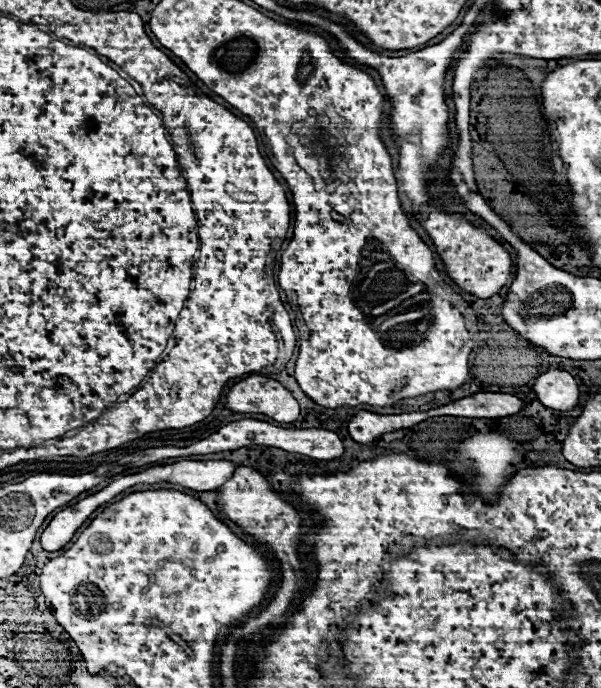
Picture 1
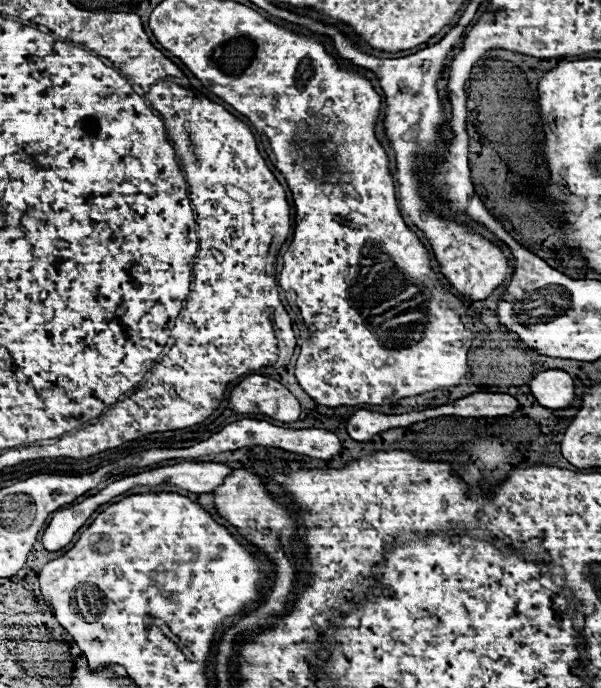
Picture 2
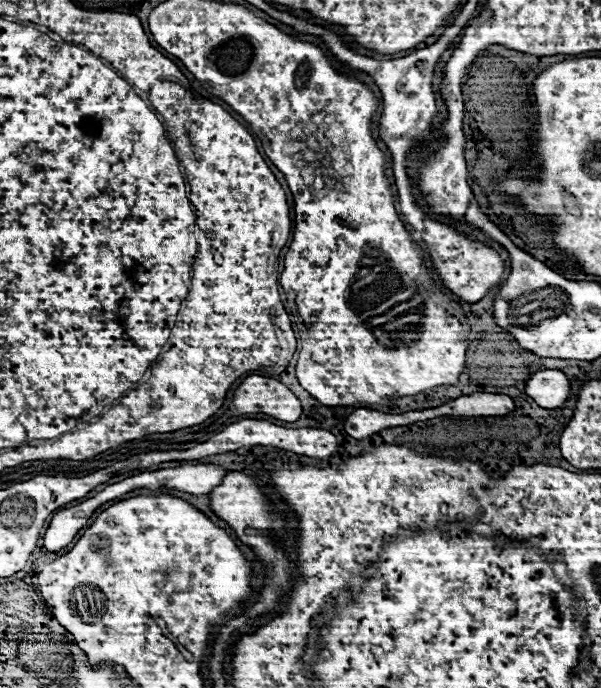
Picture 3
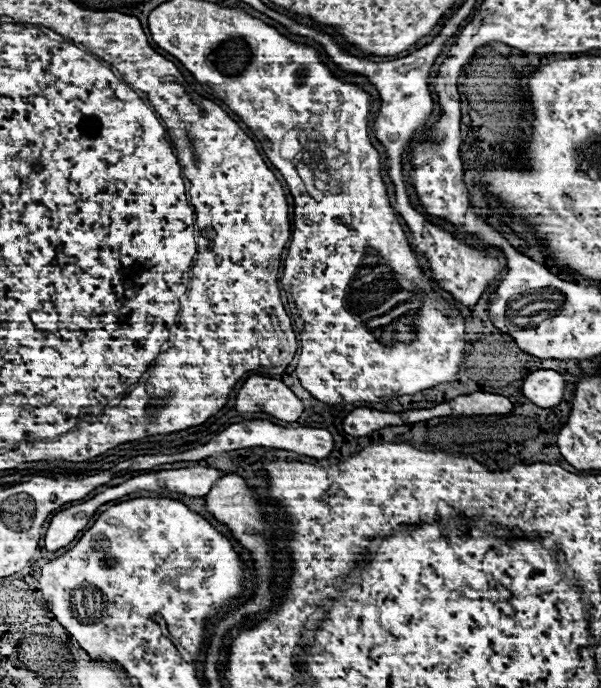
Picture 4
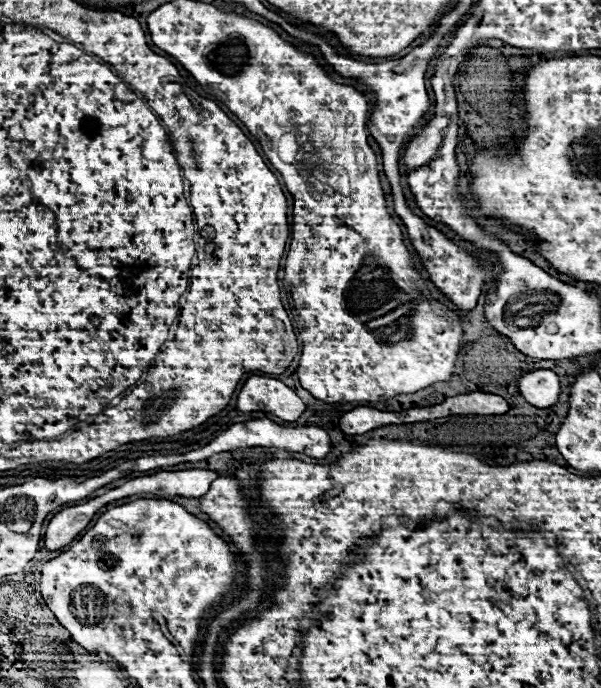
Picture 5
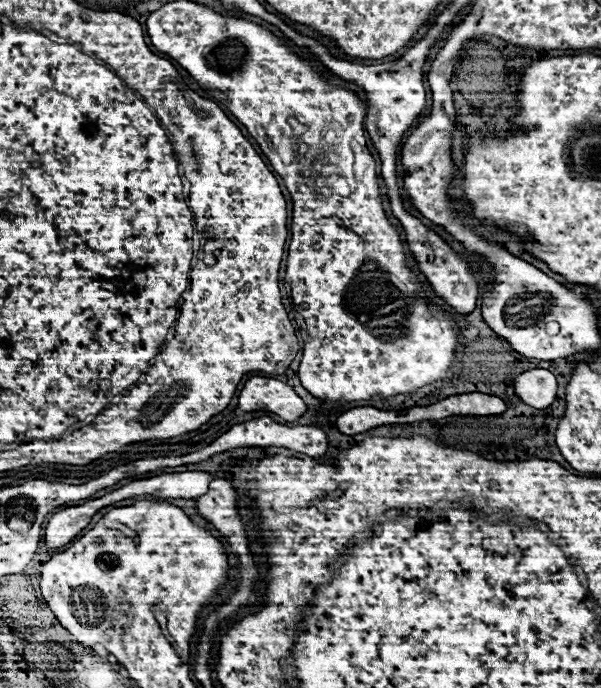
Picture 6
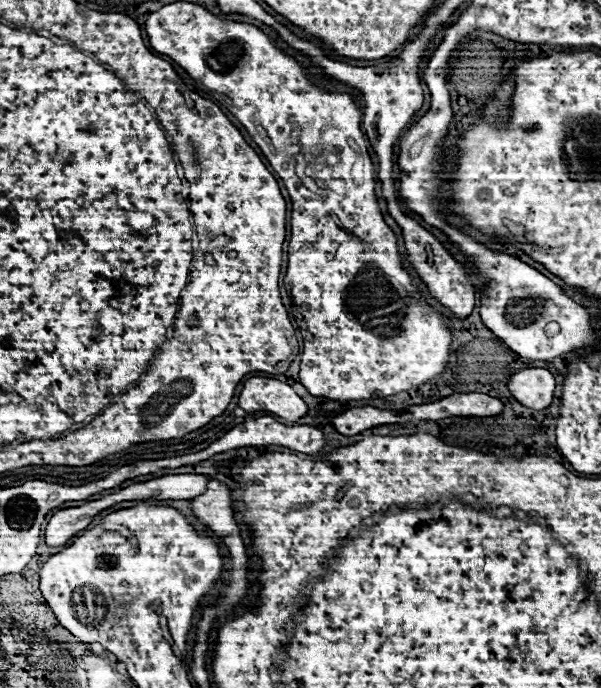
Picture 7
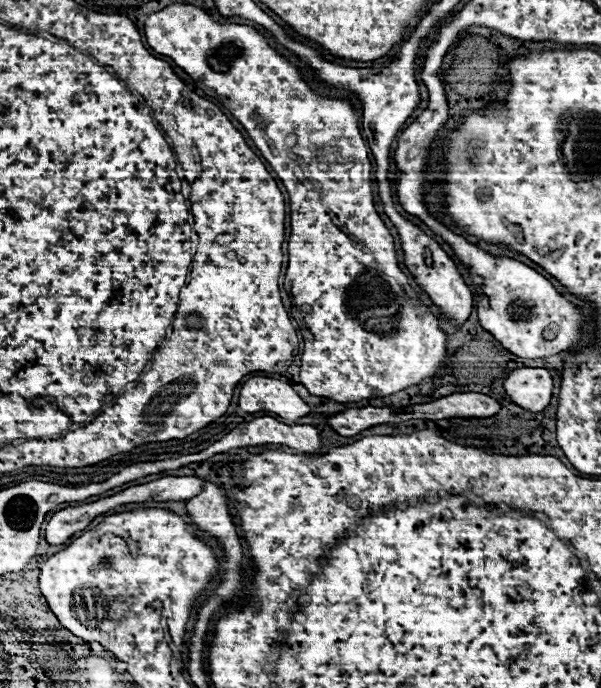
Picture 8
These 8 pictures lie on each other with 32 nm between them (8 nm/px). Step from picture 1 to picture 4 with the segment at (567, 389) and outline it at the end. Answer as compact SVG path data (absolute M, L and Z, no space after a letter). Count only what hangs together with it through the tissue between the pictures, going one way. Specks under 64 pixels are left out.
M536 370L524 378L522 392L540 408L554 408L564 400L566 382L556 370Z

